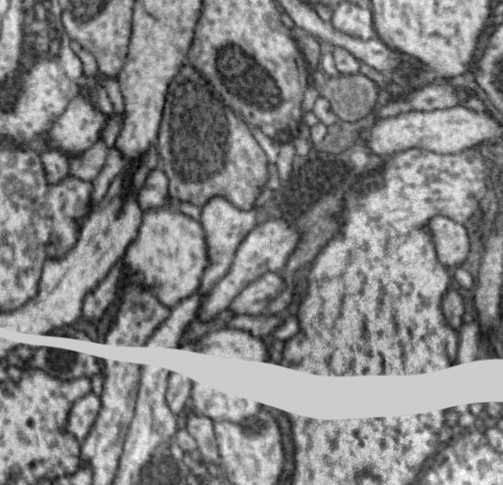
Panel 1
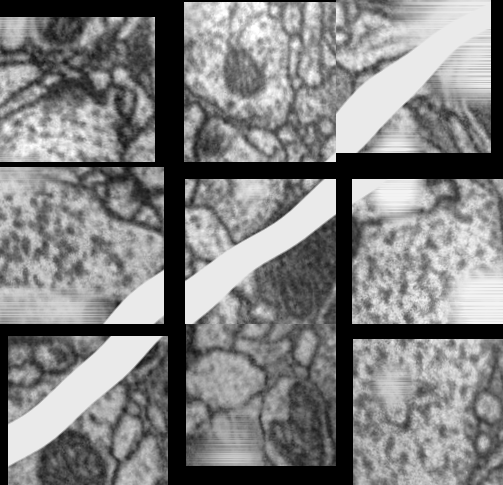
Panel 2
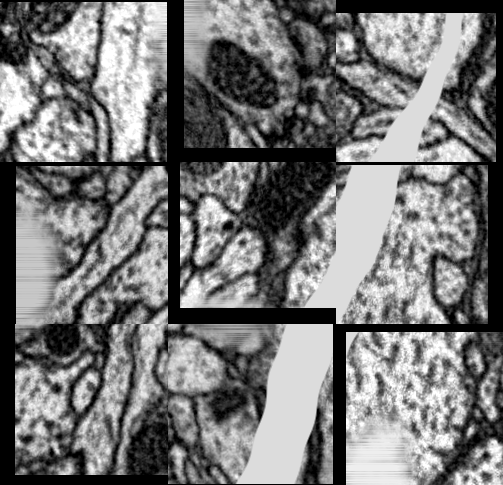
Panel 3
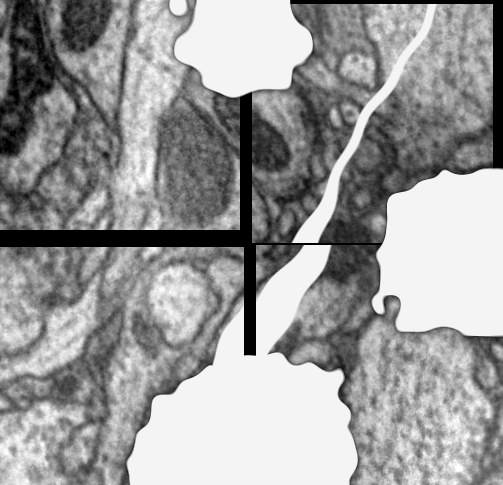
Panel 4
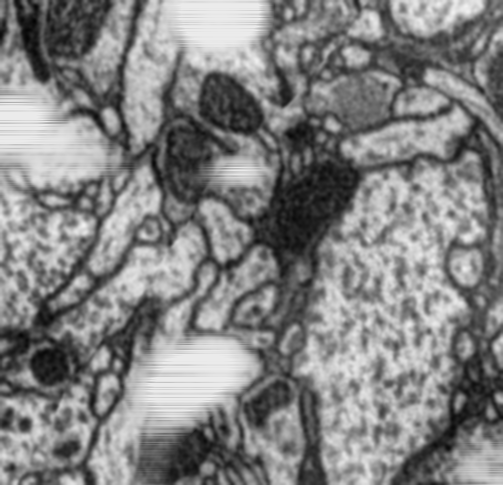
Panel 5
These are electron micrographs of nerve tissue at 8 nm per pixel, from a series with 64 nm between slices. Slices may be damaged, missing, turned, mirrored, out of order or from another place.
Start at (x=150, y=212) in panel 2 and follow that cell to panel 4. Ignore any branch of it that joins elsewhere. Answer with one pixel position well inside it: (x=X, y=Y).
(x=153, y=224)

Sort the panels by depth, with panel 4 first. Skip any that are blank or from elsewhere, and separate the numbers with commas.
4, 1, 3, 5, 2

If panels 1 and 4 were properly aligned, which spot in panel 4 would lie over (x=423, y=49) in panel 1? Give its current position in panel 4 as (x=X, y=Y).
(x=440, y=101)

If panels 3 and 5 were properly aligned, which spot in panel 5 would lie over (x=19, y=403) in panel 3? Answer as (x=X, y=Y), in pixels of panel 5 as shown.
(x=11, y=433)

